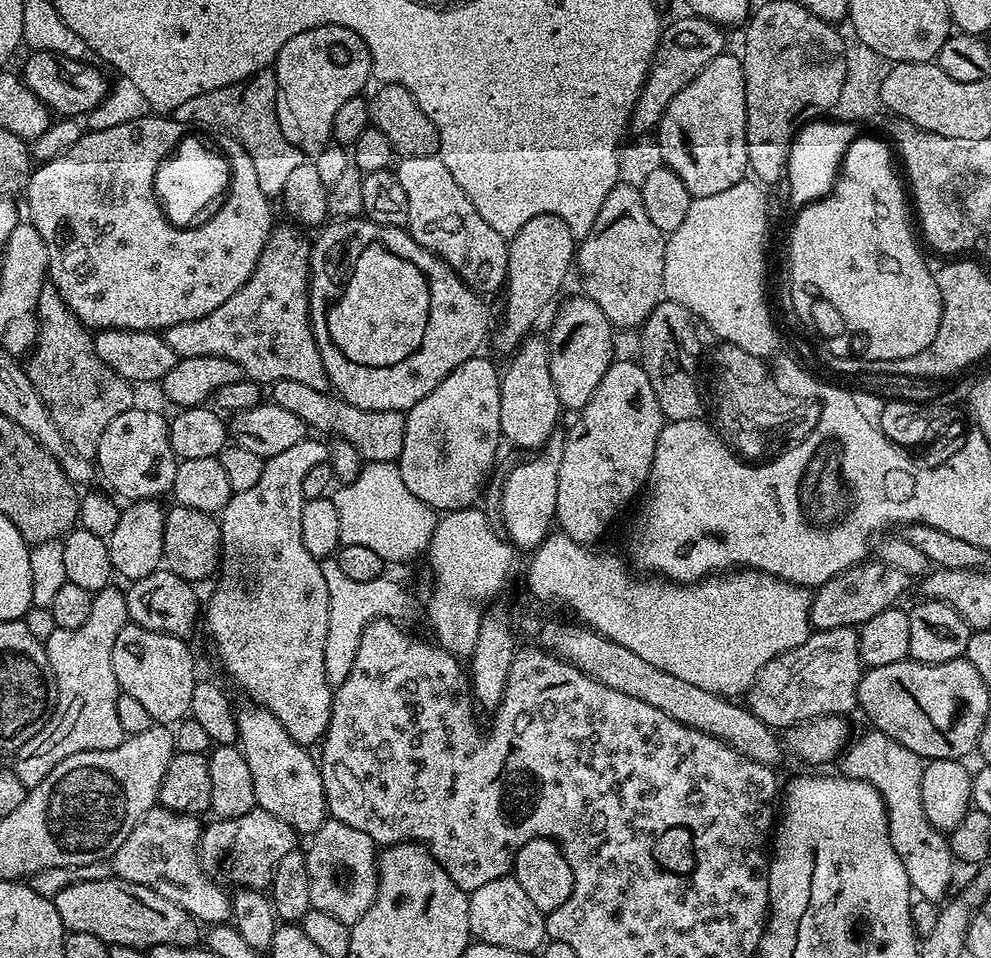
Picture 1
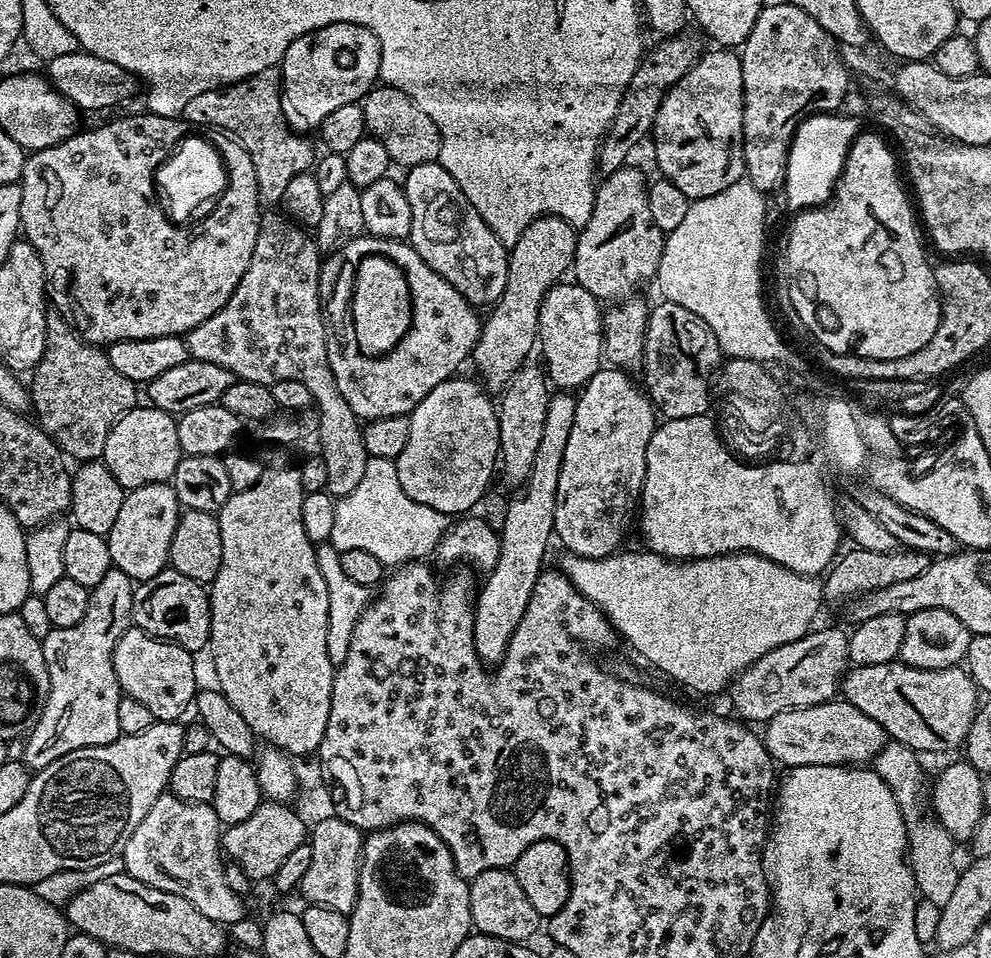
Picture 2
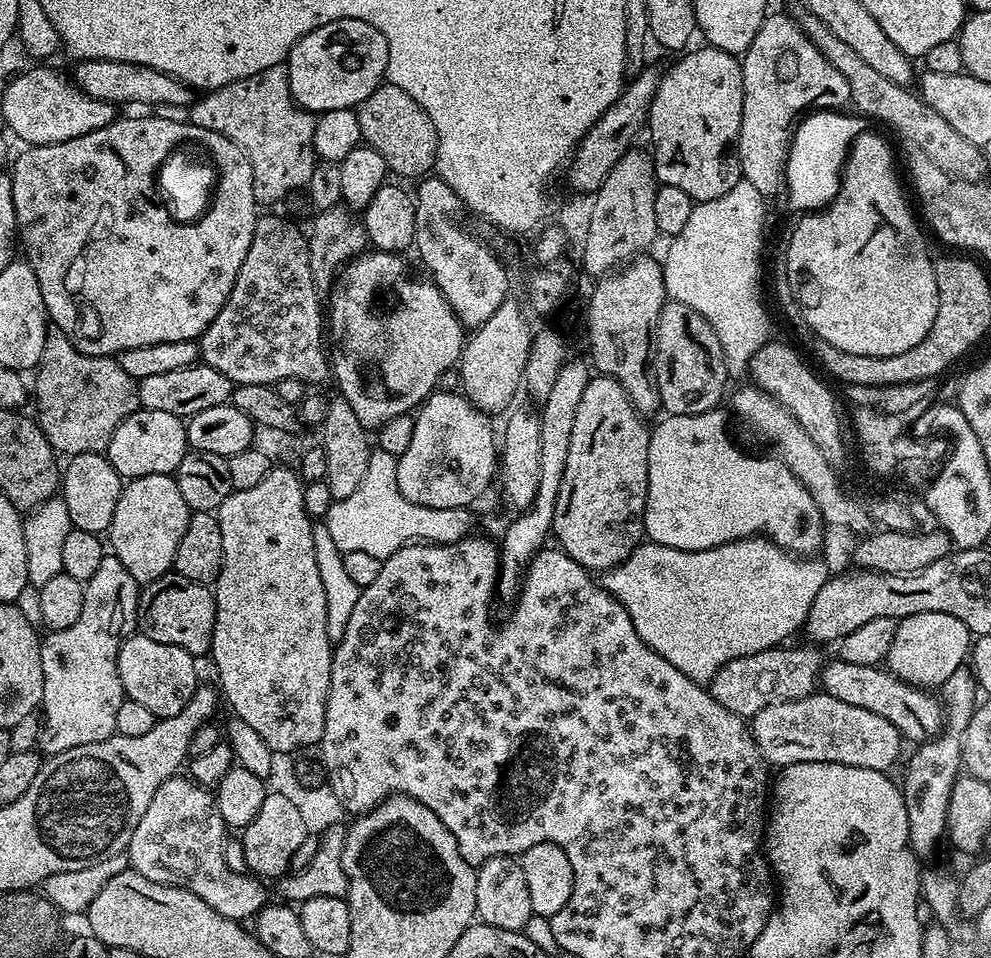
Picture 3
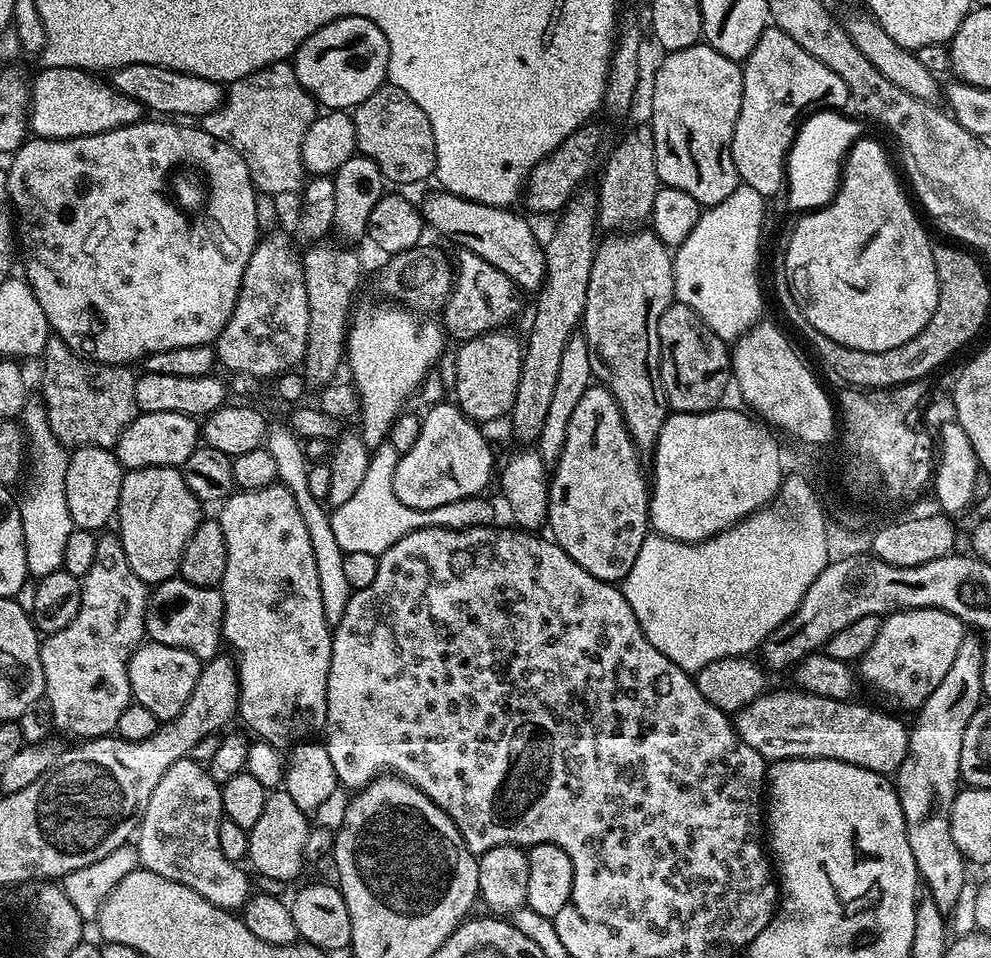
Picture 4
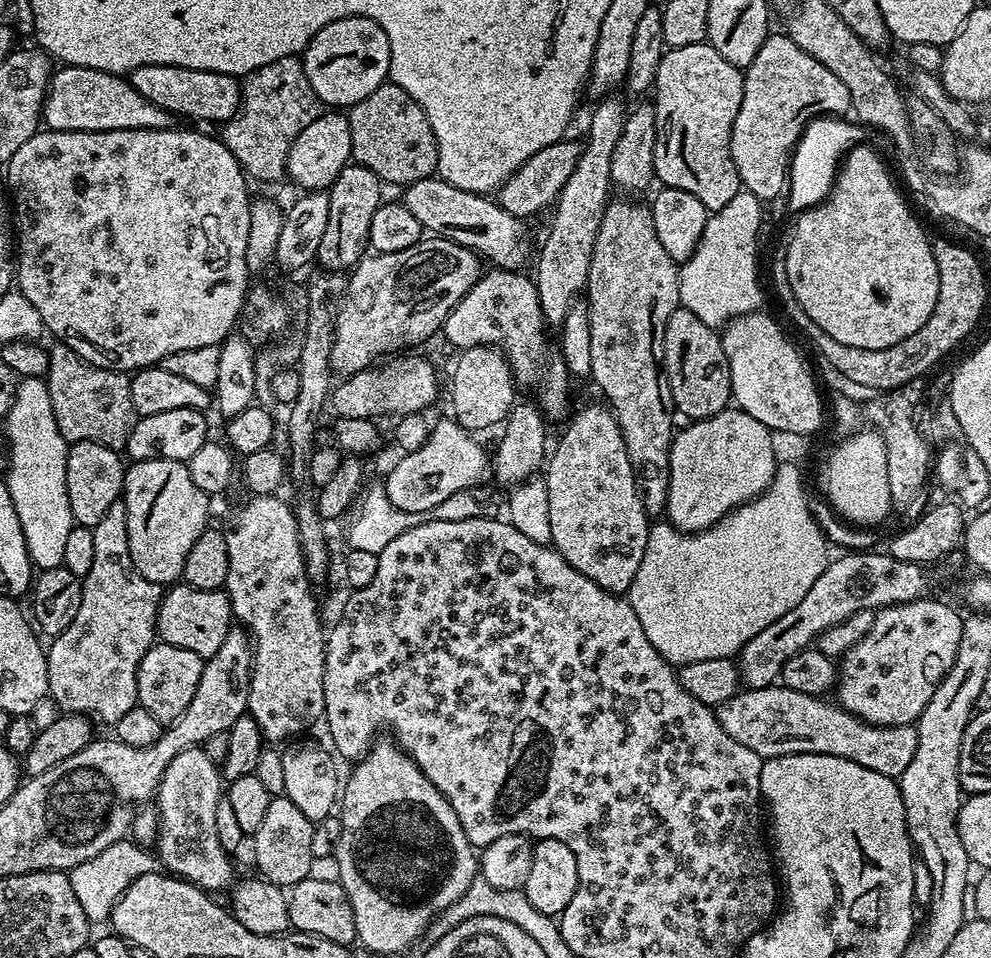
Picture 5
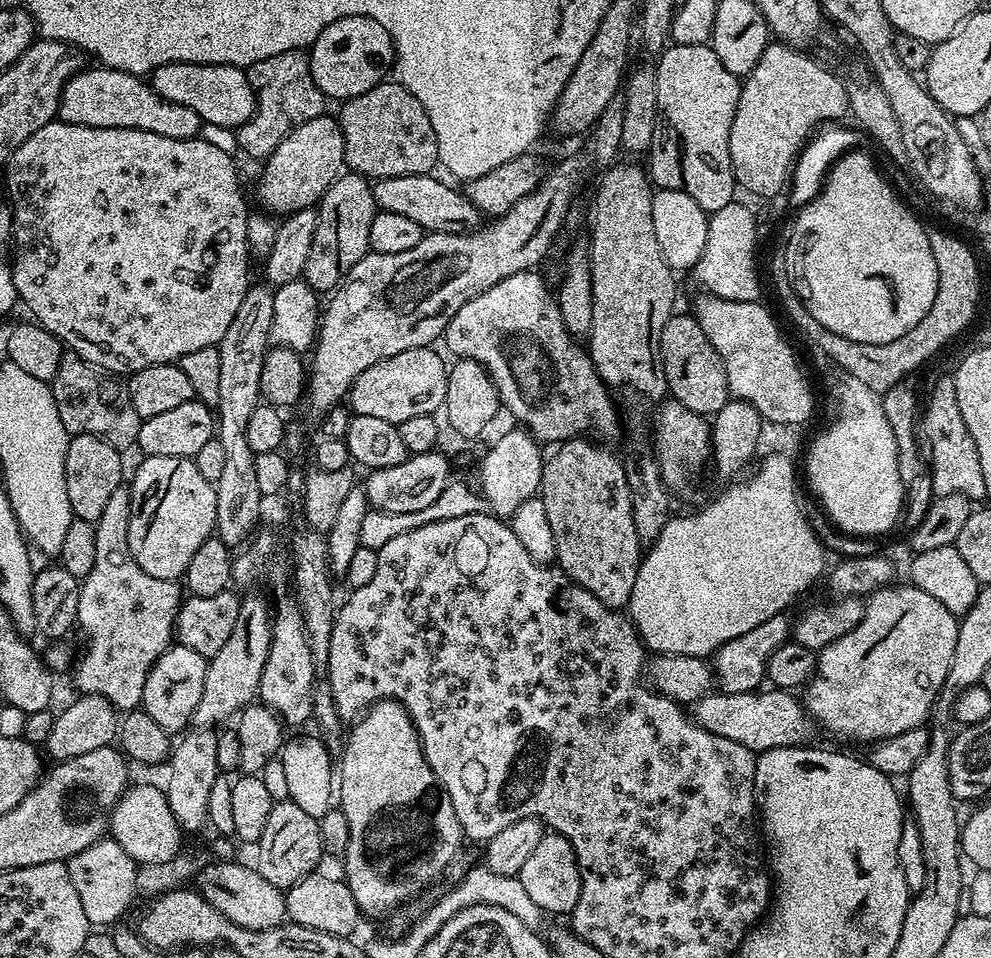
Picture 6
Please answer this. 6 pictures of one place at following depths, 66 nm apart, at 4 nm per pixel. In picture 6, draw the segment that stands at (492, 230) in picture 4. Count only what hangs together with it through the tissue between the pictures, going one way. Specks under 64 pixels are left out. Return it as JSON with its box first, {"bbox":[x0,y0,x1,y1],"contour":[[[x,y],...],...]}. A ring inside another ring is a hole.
{"bbox":[372,175,482,232],"contour":[[[435,175],[426,176],[399,176],[398,178],[386,178],[372,184],[372,193],[376,199],[376,207],[379,211],[390,214],[402,214],[406,218],[418,222],[428,232],[470,232],[479,229],[482,224],[482,213],[464,195],[459,187],[451,188],[440,180],[435,180]]]}

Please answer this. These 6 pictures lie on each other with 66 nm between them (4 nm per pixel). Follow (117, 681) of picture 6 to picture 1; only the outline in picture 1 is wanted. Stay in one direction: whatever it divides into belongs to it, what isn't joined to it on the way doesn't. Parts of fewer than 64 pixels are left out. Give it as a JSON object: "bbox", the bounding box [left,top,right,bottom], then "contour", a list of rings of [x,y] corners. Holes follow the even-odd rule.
{"bbox":[15,586,129,789],"contour":[[[109,586],[95,593],[90,608],[90,618],[74,630],[53,627],[48,640],[43,641],[50,670],[56,679],[56,709],[30,742],[15,749],[16,776],[25,789],[38,786],[62,758],[90,750],[114,750],[126,739],[118,722],[120,687],[114,678],[114,642],[129,623],[126,595],[116,586]]]}

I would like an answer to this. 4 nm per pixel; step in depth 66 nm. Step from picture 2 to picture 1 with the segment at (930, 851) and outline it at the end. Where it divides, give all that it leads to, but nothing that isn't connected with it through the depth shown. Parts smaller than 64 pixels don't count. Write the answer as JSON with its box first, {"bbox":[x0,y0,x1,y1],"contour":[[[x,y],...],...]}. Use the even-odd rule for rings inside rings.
{"bbox":[838,730,954,901],"contour":[[[875,730],[867,731],[844,749],[838,760],[839,771],[855,780],[865,780],[878,790],[886,806],[892,845],[902,866],[906,866],[913,893],[919,899],[921,896],[924,900],[943,901],[952,884],[954,857],[949,837],[935,828],[930,818],[926,818],[926,810],[922,810],[922,774],[926,761],[914,754],[914,750],[906,750],[902,742],[894,742],[894,738]]]}

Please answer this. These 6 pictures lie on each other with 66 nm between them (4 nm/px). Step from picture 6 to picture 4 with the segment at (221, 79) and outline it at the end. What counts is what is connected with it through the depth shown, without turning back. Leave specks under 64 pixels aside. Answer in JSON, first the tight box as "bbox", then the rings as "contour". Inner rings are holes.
{"bbox":[110,64,225,118],"contour":[[[131,64],[115,69],[111,73],[110,83],[126,98],[134,98],[144,105],[149,113],[164,118],[202,118],[210,114],[224,100],[225,89],[210,78],[198,78],[194,74],[175,72],[161,64]]]}

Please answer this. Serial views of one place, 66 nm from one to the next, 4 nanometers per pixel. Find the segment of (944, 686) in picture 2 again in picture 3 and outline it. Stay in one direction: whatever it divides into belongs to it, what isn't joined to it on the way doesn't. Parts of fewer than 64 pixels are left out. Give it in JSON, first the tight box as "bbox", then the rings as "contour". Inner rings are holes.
{"bbox":[819,658,944,742],"contour":[[[839,658],[825,663],[820,669],[819,687],[826,695],[836,698],[850,706],[858,706],[870,710],[881,718],[886,718],[891,726],[896,727],[905,741],[923,742],[940,735],[944,723],[944,710],[939,699],[936,700],[931,691],[915,688],[913,684],[902,682],[888,671],[887,667],[871,664],[870,666],[854,666],[854,662],[846,662]]]}

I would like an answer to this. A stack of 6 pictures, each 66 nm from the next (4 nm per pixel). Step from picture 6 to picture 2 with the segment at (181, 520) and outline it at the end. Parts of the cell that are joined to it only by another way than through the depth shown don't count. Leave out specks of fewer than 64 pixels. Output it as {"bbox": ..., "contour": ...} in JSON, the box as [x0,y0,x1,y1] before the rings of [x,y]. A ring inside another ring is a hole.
{"bbox":[106,483,181,582],"contour":[[[171,483],[138,486],[125,491],[118,519],[110,526],[106,537],[110,546],[112,567],[122,570],[134,582],[154,578],[168,564],[170,542],[178,526],[181,506]]]}

